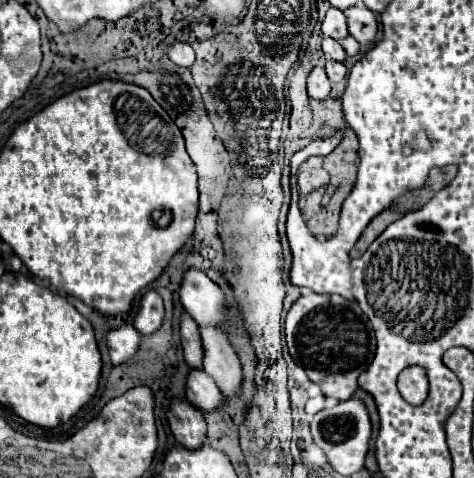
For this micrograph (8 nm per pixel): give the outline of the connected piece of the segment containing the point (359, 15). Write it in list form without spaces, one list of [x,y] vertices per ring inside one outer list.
[[[364,5],[346,9],[344,15],[348,19],[348,31],[352,37],[342,41],[342,47],[348,53],[348,57],[356,57],[360,53],[360,45],[370,45],[376,39],[378,21],[376,15]]]

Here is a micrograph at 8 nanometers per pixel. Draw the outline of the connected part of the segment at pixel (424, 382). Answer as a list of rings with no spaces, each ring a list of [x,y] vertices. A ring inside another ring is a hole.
[[[422,367],[404,369],[398,375],[398,391],[408,403],[420,405],[429,391],[429,382],[424,369]]]

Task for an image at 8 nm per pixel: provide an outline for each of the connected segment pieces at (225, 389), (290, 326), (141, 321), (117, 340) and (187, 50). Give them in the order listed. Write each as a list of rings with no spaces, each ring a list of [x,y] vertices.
[[[200,329],[202,341],[206,341],[206,365],[204,371],[214,379],[218,389],[226,397],[236,397],[242,391],[242,365],[220,329]]]
[[[306,293],[290,307],[284,329],[292,359],[304,367],[310,381],[322,387],[326,397],[344,401],[358,391],[358,375],[366,371],[376,353],[376,335],[356,303],[340,295]]]
[[[146,291],[142,297],[142,305],[140,311],[134,319],[134,327],[142,333],[142,335],[152,335],[160,329],[164,321],[164,303],[162,297],[156,291]]]
[[[124,325],[120,329],[114,329],[108,333],[108,347],[110,347],[110,359],[112,365],[120,365],[128,359],[132,359],[140,347],[140,333],[132,325]]]
[[[176,43],[170,53],[170,61],[176,63],[178,67],[192,67],[194,65],[194,49],[188,43]]]

